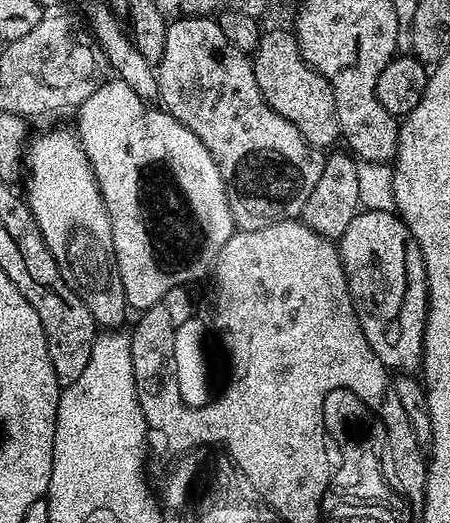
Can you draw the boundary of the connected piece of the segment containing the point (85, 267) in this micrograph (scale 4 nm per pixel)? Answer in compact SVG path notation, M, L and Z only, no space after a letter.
M72 129L49 130L46 134L41 134L36 138L37 135L27 146L28 208L33 214L33 219L37 221L37 227L51 252L51 256L55 256L55 264L59 268L63 280L67 280L70 288L81 297L83 304L87 304L87 308L93 319L97 321L98 327L120 327L117 325L125 318L127 303L115 260L111 220L107 214L97 178L93 174L85 150L81 146L81 140Z

